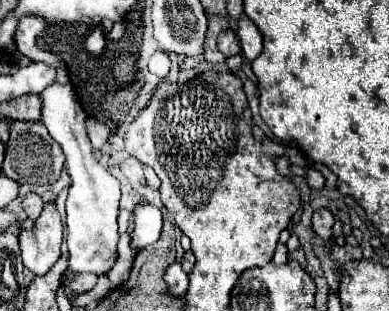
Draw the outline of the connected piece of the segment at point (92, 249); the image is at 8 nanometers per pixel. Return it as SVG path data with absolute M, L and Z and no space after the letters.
M50 85L42 91L42 123L50 135L62 145L66 169L70 173L70 191L66 199L66 229L68 229L68 271L106 275L116 259L118 243L118 199L120 183L94 157L94 149L84 127L86 113L82 111L76 93L70 85Z

